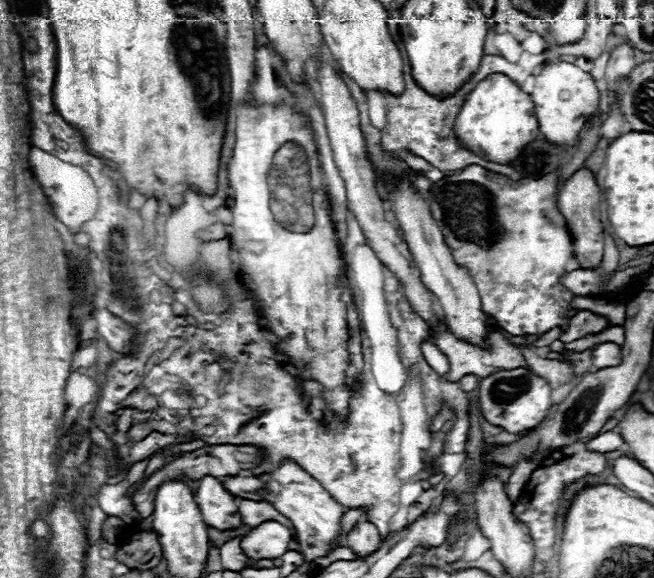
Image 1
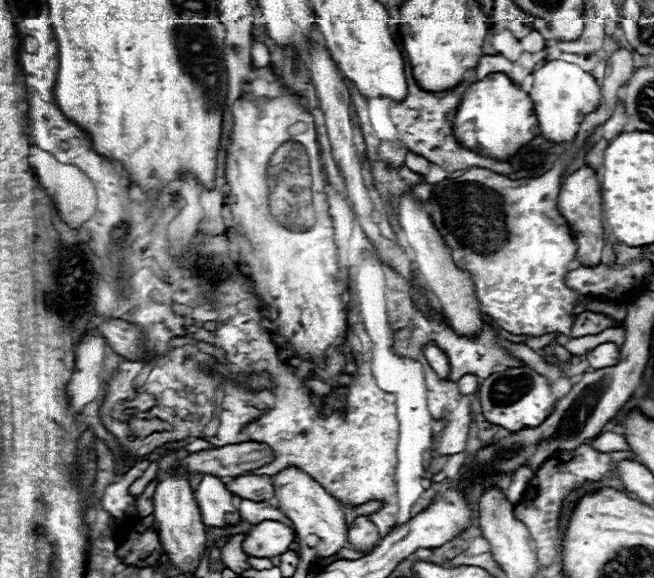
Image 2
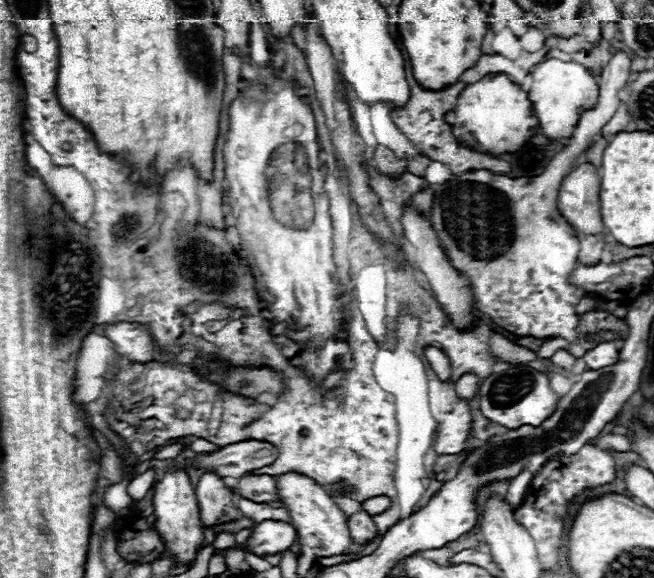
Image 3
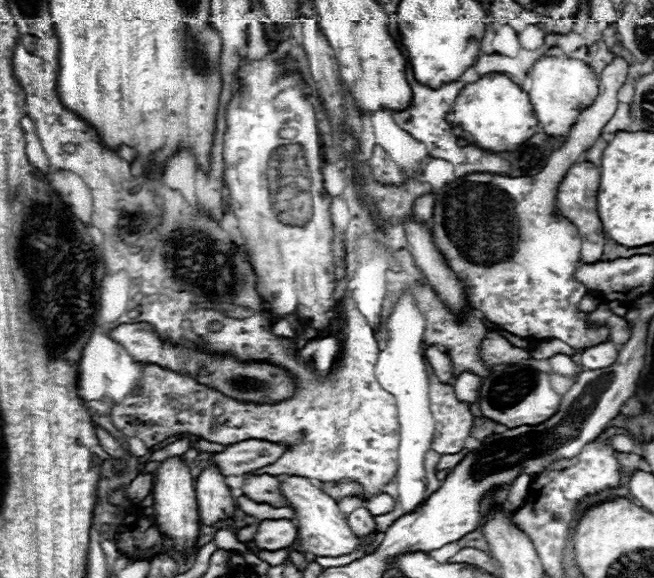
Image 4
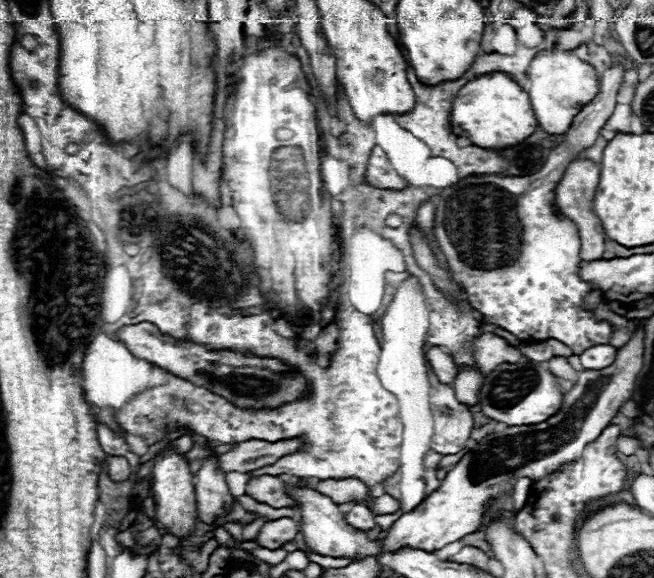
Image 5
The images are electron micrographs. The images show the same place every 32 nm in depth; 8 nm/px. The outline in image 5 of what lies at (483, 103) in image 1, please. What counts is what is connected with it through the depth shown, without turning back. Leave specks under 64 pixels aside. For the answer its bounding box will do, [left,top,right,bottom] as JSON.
[450,72,538,148]

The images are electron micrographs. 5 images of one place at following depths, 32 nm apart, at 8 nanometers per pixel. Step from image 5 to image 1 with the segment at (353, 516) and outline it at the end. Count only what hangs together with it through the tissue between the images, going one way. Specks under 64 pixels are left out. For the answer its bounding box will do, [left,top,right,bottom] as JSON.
[348,520,382,558]

